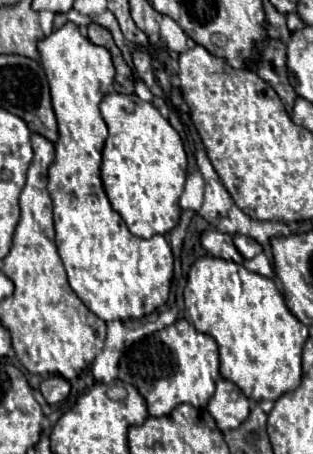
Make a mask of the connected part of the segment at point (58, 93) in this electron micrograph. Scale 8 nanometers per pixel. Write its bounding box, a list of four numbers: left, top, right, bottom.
[39,23,173,321]

